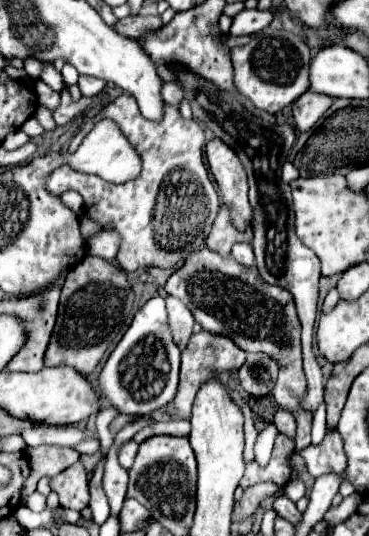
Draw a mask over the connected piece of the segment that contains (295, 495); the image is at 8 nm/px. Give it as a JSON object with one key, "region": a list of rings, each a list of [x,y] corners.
{"region":[[[300,482],[300,484],[286,484],[284,486],[284,494],[290,498],[290,500],[300,500],[302,496],[304,496],[304,492],[306,492],[306,488],[304,488],[304,482]]]}

